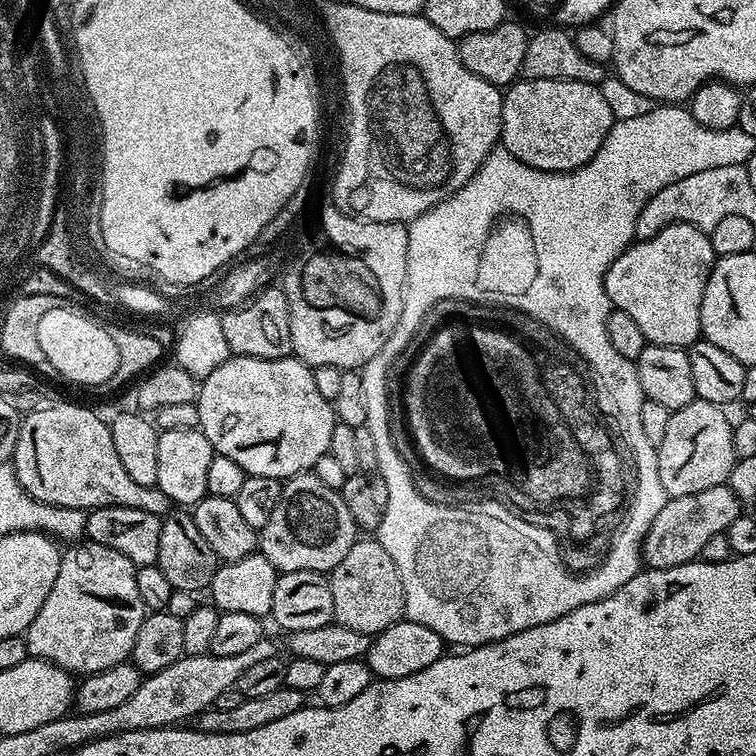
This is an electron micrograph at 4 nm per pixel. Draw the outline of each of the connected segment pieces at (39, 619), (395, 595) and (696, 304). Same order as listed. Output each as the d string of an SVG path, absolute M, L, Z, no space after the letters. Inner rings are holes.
M91 542L69 548L72 549L61 555L58 578L54 578L50 595L42 602L42 610L38 610L23 638L28 644L29 657L45 660L83 678L98 670L110 670L110 666L118 666L131 657L134 638L138 638L138 626L142 626L146 609L142 594L138 594L137 565L132 564L130 558L118 554L118 550L110 550L110 546Z
M358 538L353 542L346 558L330 573L330 594L334 594L333 621L369 638L405 619L402 578L398 578L394 558L386 554L379 539Z
M690 224L666 225L649 240L633 242L606 270L608 303L638 322L648 344L687 349L701 339L702 298L717 259L709 233Z

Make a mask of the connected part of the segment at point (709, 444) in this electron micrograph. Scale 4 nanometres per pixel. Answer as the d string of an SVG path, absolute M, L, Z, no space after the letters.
M695 399L672 413L670 426L666 426L666 435L657 447L658 474L662 477L662 486L667 490L669 497L698 494L702 490L710 490L710 486L728 484L732 475L732 468L736 465L736 451L732 437L733 421L723 407L711 404L702 399Z

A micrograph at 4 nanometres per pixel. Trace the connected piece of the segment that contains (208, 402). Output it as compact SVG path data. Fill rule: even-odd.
M233 355L206 377L198 388L194 401L198 410L199 429L212 444L213 453L238 462L245 474L265 476L281 482L299 472L315 469L318 458L329 455L330 434L337 424L336 410L330 401L318 394L314 386L313 369L295 355L277 360Z

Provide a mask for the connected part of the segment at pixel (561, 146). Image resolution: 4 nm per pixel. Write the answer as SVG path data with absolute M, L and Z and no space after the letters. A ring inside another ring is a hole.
M517 79L503 93L502 147L543 172L572 172L598 154L614 119L599 87L573 80Z

